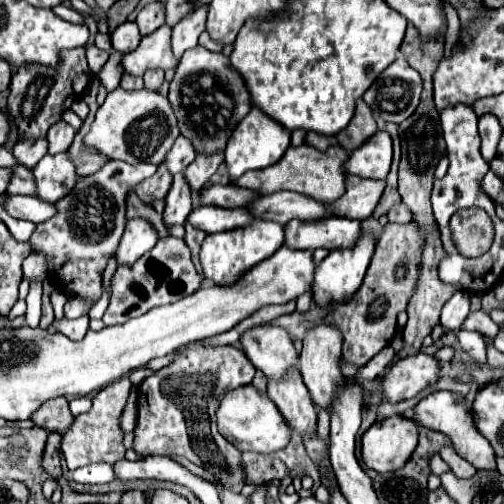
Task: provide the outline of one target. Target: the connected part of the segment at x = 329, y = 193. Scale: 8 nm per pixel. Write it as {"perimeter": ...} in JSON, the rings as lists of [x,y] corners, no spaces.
{"perimeter":[[[290,146],[284,156],[262,170],[252,170],[246,172],[244,176],[236,178],[234,184],[236,186],[244,186],[248,190],[254,190],[258,194],[272,194],[278,190],[292,190],[292,192],[300,192],[306,194],[310,198],[314,198],[316,202],[334,202],[344,194],[344,160],[348,158],[346,150],[340,146],[330,146],[328,150],[320,152],[312,146]]]}

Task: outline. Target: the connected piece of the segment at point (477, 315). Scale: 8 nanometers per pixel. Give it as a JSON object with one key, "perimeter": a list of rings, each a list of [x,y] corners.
{"perimeter":[[[480,308],[480,310],[476,310],[476,312],[470,312],[470,314],[468,314],[468,318],[464,320],[462,328],[464,328],[464,330],[488,334],[488,336],[490,336],[490,340],[494,340],[494,336],[496,336],[496,334],[498,334],[498,330],[500,330],[500,326],[498,326],[498,324],[492,324],[490,316],[488,316],[482,308]]]}

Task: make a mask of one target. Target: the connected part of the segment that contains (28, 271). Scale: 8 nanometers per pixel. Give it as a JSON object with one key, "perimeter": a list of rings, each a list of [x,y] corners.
{"perimeter":[[[30,254],[24,260],[24,278],[32,278],[36,276],[36,280],[44,280],[48,276],[48,262],[44,254]]]}

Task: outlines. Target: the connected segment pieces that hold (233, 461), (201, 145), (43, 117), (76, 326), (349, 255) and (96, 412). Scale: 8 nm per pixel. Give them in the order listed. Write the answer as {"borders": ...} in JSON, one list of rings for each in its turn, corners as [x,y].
{"borders":[[[[204,342],[188,344],[184,350],[178,352],[174,362],[156,370],[152,376],[148,376],[138,386],[138,422],[134,428],[134,434],[136,434],[134,450],[142,456],[174,454],[174,456],[186,456],[194,464],[198,460],[210,470],[216,468],[212,472],[224,480],[226,488],[230,488],[232,492],[240,492],[244,486],[244,470],[240,466],[240,452],[218,432],[216,410],[218,410],[224,394],[238,386],[250,384],[254,378],[254,372],[256,372],[256,368],[248,360],[248,356],[244,356],[244,352],[236,346],[210,346]]],[[[204,46],[184,52],[176,68],[176,76],[170,82],[168,98],[176,112],[180,134],[192,140],[196,154],[224,150],[230,132],[234,132],[236,124],[252,108],[244,78],[232,70],[230,58],[222,52],[210,52]]],[[[70,48],[60,52],[60,62],[56,68],[42,64],[26,64],[12,76],[10,96],[8,96],[8,112],[18,126],[20,138],[40,138],[46,136],[48,128],[56,124],[66,108],[72,106],[74,96],[82,96],[92,82],[92,72],[86,62],[86,50]]],[[[58,320],[56,328],[60,328],[60,332],[64,336],[68,336],[70,340],[82,340],[84,334],[88,332],[88,320]]],[[[362,232],[352,248],[330,250],[330,254],[316,266],[316,276],[314,276],[314,284],[312,284],[314,302],[318,306],[328,306],[330,302],[350,300],[350,296],[354,296],[354,292],[362,284],[362,278],[366,274],[366,268],[370,264],[374,248],[376,248],[376,238],[372,234],[364,234]]],[[[116,380],[108,388],[102,388],[94,398],[92,398],[92,410],[86,414],[80,414],[74,418],[74,424],[68,428],[62,440],[62,454],[68,464],[68,470],[76,470],[100,460],[122,460],[126,454],[126,448],[122,444],[124,430],[120,428],[120,416],[126,406],[128,394],[130,394],[132,382],[130,380]]]]}

